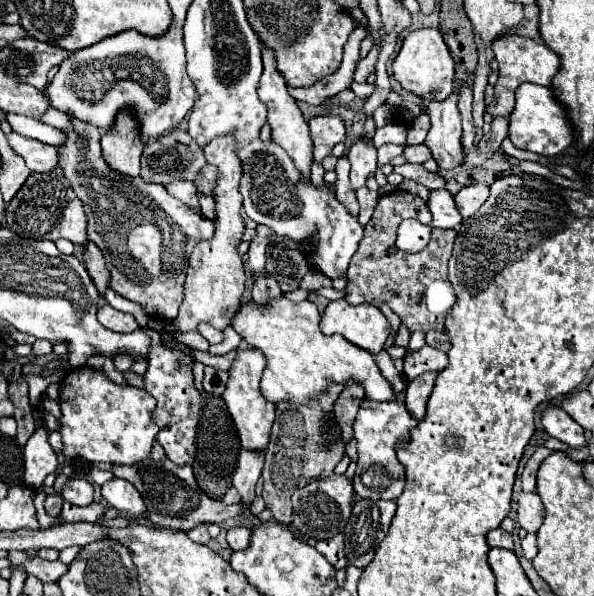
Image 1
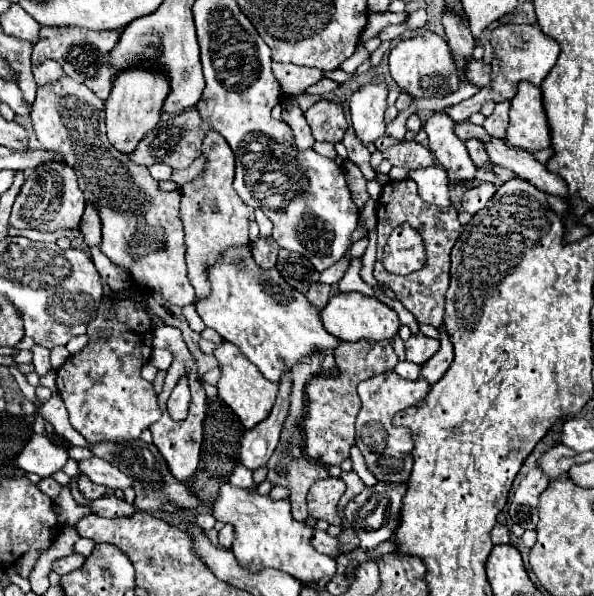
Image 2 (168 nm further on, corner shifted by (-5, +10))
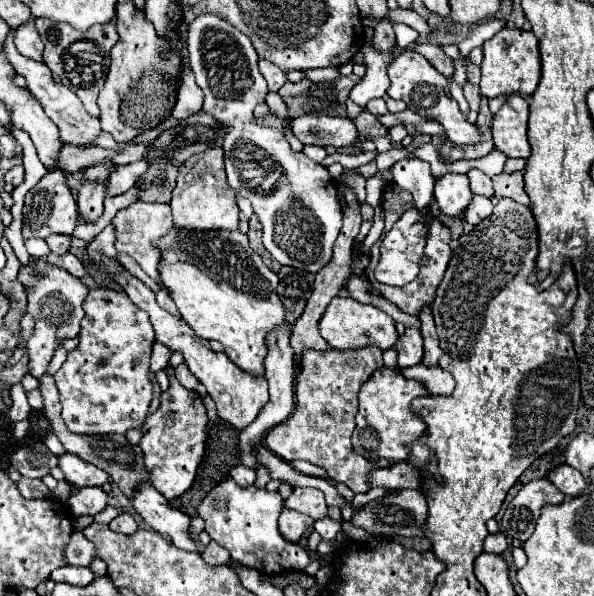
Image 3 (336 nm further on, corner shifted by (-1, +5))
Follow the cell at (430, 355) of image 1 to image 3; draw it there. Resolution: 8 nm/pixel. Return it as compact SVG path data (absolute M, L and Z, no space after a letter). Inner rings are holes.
M405 329L405 335L397 341L397 353L399 353L399 367L413 367L419 365L423 359L423 337L419 329Z

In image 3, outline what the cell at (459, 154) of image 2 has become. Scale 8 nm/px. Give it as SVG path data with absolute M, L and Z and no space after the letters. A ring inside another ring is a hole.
M445 173L435 183L435 201L445 215L459 215L469 205L473 193L469 179L461 173Z

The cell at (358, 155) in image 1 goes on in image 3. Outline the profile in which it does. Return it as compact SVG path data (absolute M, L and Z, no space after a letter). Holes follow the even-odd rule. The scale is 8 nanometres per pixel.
M363 45L361 49L365 53L365 67L367 73L361 79L361 83L357 83L351 93L349 99L353 103L357 103L361 109L367 107L367 103L371 99L383 97L389 89L389 77L387 77L387 67L391 63L391 55L389 53L377 53L373 49L373 45Z

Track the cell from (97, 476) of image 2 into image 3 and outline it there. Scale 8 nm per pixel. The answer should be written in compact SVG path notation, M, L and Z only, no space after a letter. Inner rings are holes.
M65 453L59 457L59 467L65 473L65 479L75 487L103 487L105 483L109 483L107 471L103 471L71 453Z

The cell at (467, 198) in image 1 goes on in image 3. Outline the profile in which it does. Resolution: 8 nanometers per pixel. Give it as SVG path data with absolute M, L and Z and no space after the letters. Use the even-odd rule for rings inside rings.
M473 195L469 207L465 209L465 221L469 225L477 225L481 223L485 217L491 215L491 209L493 209L493 203L489 197L479 197L479 195Z

